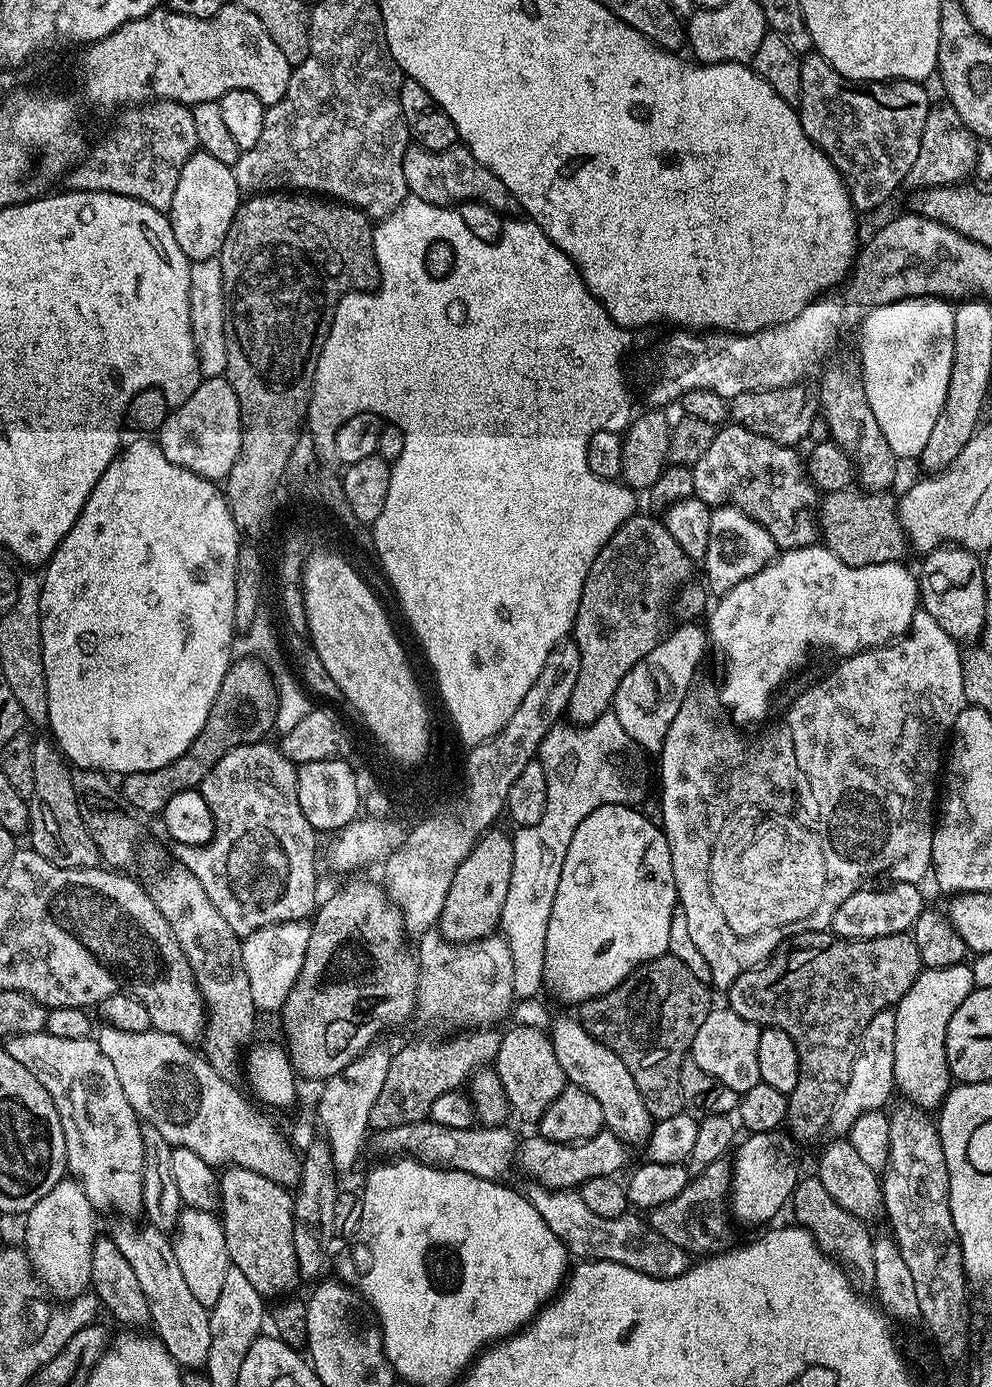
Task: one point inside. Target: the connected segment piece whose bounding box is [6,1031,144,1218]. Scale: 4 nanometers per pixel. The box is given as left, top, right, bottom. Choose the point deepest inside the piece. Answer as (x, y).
(104, 1149)

